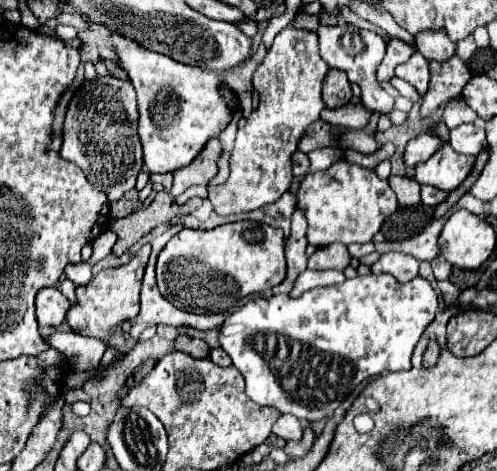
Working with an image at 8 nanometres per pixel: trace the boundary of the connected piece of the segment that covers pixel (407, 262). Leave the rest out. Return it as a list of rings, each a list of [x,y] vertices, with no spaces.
[[[385,253],[381,259],[371,267],[373,273],[389,273],[397,277],[397,281],[405,283],[419,275],[419,261],[405,253]]]

